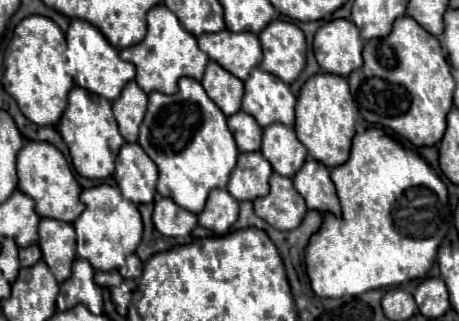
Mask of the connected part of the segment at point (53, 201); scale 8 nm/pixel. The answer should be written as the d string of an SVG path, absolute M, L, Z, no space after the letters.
M26 142L26 146L18 152L18 178L18 190L36 202L40 218L74 222L84 212L84 204L80 200L82 188L72 174L71 165L56 146L48 142Z

